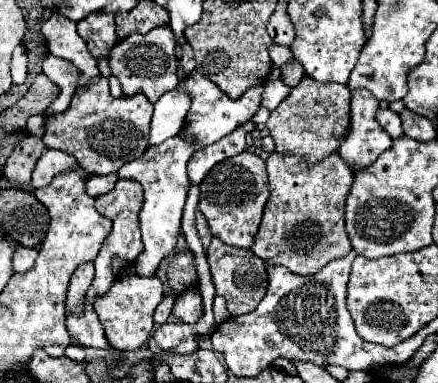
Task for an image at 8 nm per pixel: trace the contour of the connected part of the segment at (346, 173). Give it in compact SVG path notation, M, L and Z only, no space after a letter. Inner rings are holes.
M272 152L266 160L270 198L250 250L270 266L286 266L294 274L312 276L328 262L346 256L352 246L344 228L344 202L354 174L338 152L310 164L294 154Z

